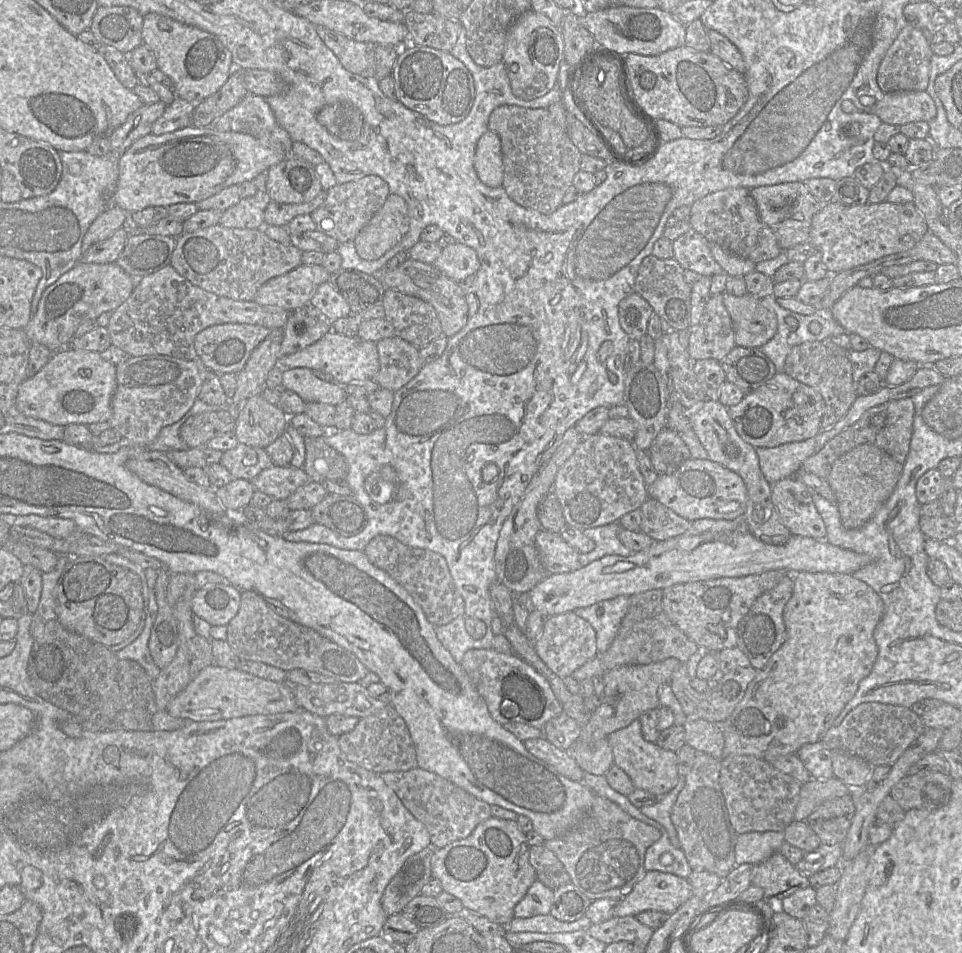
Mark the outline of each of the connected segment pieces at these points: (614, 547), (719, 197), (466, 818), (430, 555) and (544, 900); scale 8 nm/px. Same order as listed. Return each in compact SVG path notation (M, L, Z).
M617 521L604 526L581 530L587 538L594 542L594 548L589 553L579 554L580 566L587 566L594 560L598 560L605 555L631 555L633 552L619 540L619 533L622 529Z
M746 187L712 192L695 201L690 206L689 222L710 243L755 264L774 259L783 252L772 229L760 219L756 202Z
M419 767L409 771L385 772L379 775L406 809L424 824L429 832L431 844L437 848L467 838L480 823L492 817L491 805Z
M378 535L374 537L367 544L363 552L374 566L385 571L390 577L407 590L415 602L422 608L427 620L434 627L446 625L464 614L464 600L454 587L447 562L440 554L428 549L413 548L404 545L399 540L388 535Z
M535 880L525 896L514 908L515 918L529 918L550 913L553 903L553 890L541 881Z

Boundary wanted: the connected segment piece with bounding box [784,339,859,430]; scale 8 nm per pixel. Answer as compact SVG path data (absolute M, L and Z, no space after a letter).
M825 339L804 342L792 347L785 360L785 371L790 377L806 384L821 394L825 402L825 412L821 420L821 429L828 429L840 421L859 396L853 382L852 364L848 350Z

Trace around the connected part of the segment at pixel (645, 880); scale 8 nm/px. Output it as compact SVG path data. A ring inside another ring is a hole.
M646 871L631 892L619 901L614 916L636 916L647 910L671 915L691 896L692 888L688 878L660 871Z

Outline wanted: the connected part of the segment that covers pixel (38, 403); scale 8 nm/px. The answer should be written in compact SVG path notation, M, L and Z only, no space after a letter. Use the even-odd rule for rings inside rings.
M67 347L54 352L35 375L21 383L16 406L22 414L54 425L89 425L110 419L116 388L116 365L103 359L99 352Z

